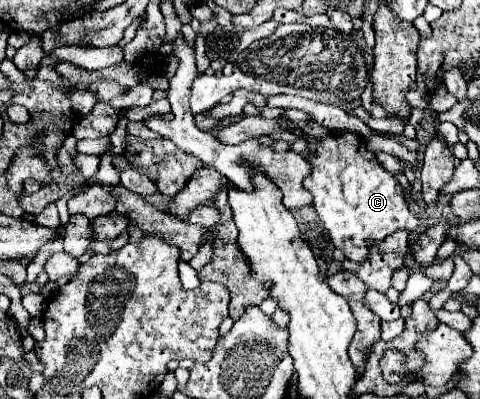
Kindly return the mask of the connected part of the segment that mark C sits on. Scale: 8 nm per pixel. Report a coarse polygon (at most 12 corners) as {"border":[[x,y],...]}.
{"border":[[359,135],[309,145],[303,187],[349,261],[415,231],[401,185]]}

